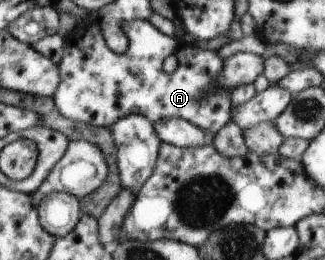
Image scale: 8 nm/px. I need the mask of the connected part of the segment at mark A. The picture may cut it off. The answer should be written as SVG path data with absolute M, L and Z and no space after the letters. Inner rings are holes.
M149 20L129 21L129 23L125 23L125 25L123 25L123 29L125 29L127 39L129 39L129 49L127 49L127 53L115 53L115 51L112 51L107 44L103 31L101 31L101 27L97 27L97 25L93 25L93 23L89 21L79 21L79 27L74 27L72 29L71 34L67 37L68 48L66 49L63 61L61 61L61 64L59 65L61 84L53 98L56 101L58 111L64 117L98 127L111 128L115 125L115 123L117 123L117 121L119 121L119 119L121 119L121 117L131 115L131 113L139 113L140 115L147 116L152 123L165 121L165 119L185 119L186 121L193 123L193 125L197 125L199 129L209 131L209 133L213 134L217 134L219 131L224 130L224 128L232 122L232 92L227 91L227 89L225 89L225 87L217 81L217 79L219 79L219 75L221 75L221 71L225 71L225 59L219 55L218 51L211 51L207 49L203 50L196 47L194 44L183 43L180 38L169 37L169 35L165 35L163 31L159 31L157 27L154 27L153 23L150 23ZM171 55L177 57L178 66L173 73L167 73L163 63L165 63L165 59L167 59L167 57L171 57Z

